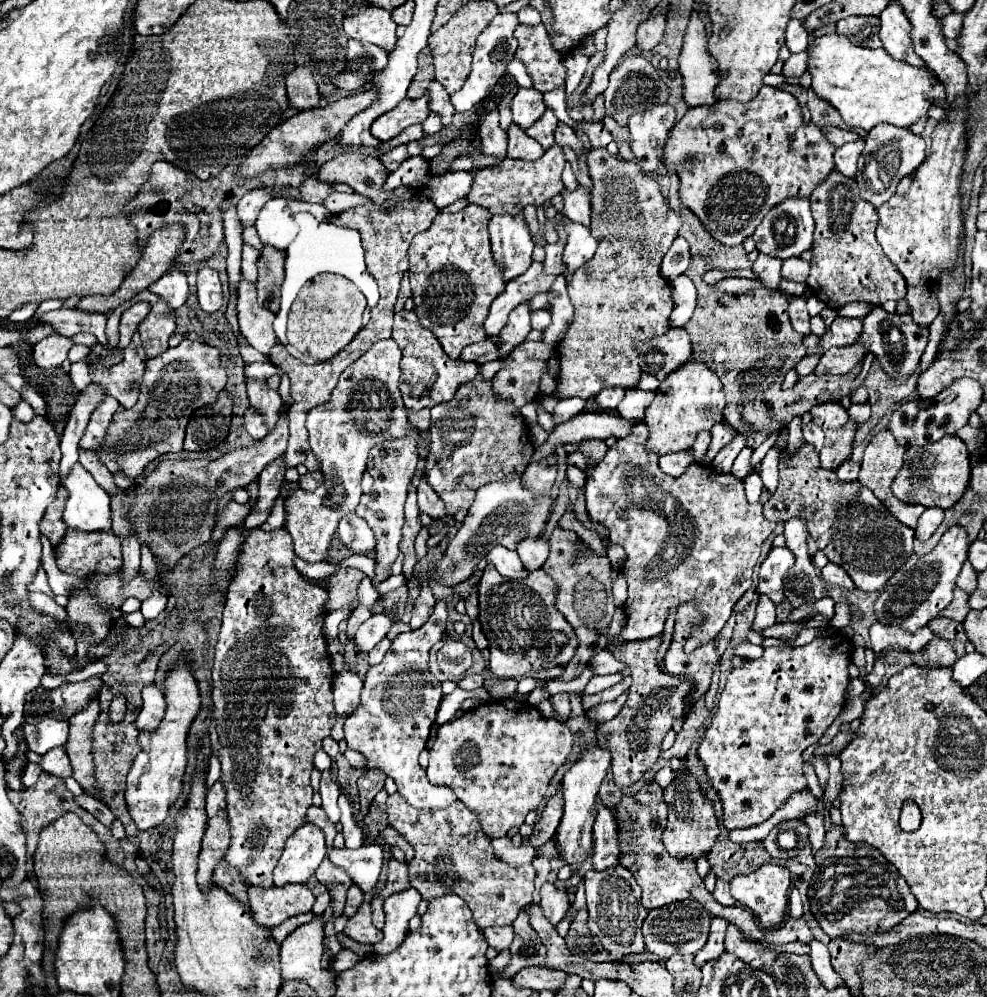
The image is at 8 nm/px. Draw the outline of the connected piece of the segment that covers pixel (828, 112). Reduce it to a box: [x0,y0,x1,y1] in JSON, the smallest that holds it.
[808,87,848,129]

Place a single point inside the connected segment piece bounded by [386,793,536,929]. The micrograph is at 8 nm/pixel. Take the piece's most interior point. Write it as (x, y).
(449, 857)

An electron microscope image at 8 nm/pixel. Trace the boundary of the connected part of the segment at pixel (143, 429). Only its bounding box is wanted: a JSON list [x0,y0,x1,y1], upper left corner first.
[92,339,226,479]

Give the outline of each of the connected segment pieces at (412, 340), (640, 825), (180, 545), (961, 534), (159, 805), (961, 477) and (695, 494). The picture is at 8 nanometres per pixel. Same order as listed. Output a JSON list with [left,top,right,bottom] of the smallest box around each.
[[392,311,478,413],[614,779,814,945],[130,411,288,567],[874,525,968,633],[124,655,200,831],[892,435,970,509],[586,421,776,651]]

